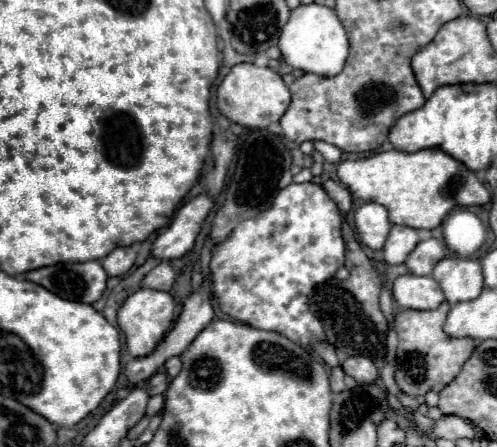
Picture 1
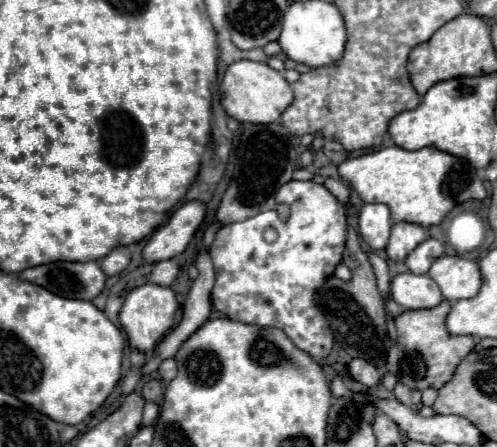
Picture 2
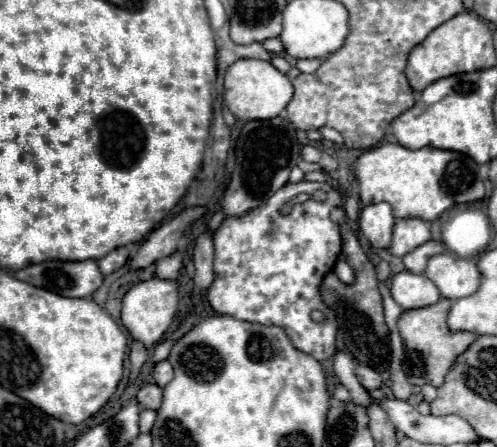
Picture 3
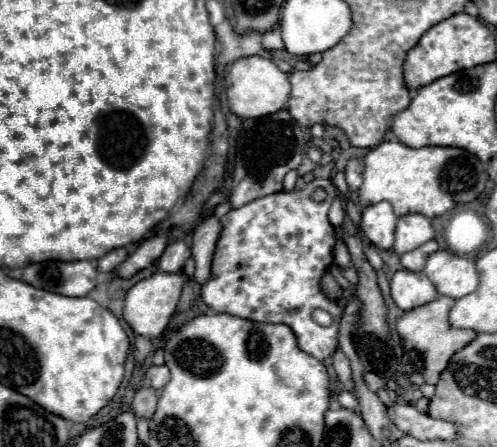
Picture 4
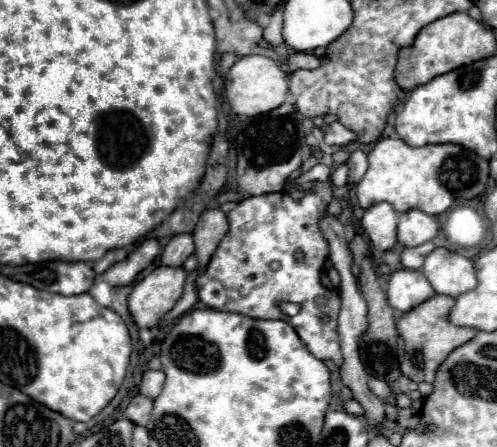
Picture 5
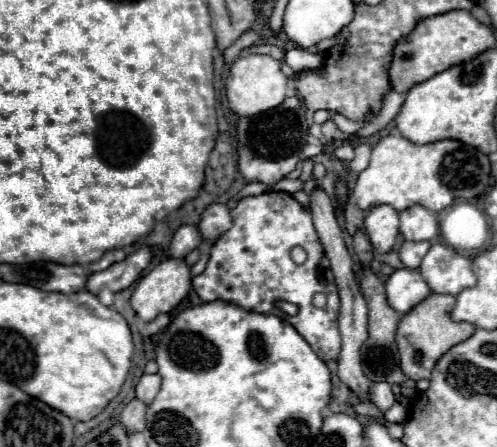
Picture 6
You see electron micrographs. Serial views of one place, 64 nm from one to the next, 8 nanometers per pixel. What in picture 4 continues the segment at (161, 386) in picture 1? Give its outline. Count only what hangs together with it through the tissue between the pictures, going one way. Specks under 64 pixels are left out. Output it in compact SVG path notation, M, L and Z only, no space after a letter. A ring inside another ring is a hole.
M144 386L136 392L130 410L134 412L136 418L150 418L156 410L156 402L158 402L158 392L152 390L150 386Z

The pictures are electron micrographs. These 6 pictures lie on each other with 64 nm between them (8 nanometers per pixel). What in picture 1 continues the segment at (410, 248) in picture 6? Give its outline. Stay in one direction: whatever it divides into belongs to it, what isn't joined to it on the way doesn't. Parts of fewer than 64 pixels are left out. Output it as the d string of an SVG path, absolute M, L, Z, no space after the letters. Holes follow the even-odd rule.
M428 238L422 240L408 256L408 260L404 262L408 266L408 270L416 276L428 276L432 272L432 268L436 266L436 260L442 260L446 256L444 244L436 238Z

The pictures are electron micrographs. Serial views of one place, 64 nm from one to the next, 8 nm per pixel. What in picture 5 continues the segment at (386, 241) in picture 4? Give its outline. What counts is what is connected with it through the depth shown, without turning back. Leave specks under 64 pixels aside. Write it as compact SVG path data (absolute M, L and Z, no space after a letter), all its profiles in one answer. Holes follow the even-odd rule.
M386 202L374 204L364 212L362 226L376 250L384 252L396 246L396 226L398 226L396 218L398 214Z

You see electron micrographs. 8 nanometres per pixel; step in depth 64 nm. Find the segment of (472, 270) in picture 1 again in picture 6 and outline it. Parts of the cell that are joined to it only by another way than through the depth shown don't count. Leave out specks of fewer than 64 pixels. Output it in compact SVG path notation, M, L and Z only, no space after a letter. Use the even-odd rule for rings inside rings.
M440 242L430 246L418 270L424 276L430 290L438 294L456 296L458 292L476 286L472 262Z

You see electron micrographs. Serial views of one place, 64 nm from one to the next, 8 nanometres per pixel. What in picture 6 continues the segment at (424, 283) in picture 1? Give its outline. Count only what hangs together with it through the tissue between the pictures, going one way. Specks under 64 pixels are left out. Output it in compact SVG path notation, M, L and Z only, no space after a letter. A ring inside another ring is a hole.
M410 268L394 270L386 282L388 304L400 314L410 312L428 294L430 288L428 284L424 284L424 278L420 276L418 270L410 270Z

